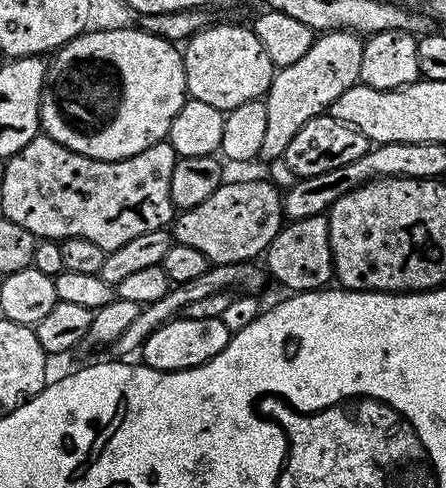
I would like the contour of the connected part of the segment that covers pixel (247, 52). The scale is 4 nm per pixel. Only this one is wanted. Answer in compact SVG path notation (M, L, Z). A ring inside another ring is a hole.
M222 22L219 26L205 26L185 43L182 59L187 95L223 112L240 108L248 100L261 99L270 91L276 73L272 60L268 60L268 52L264 52L264 44L256 40L249 25L229 26Z

